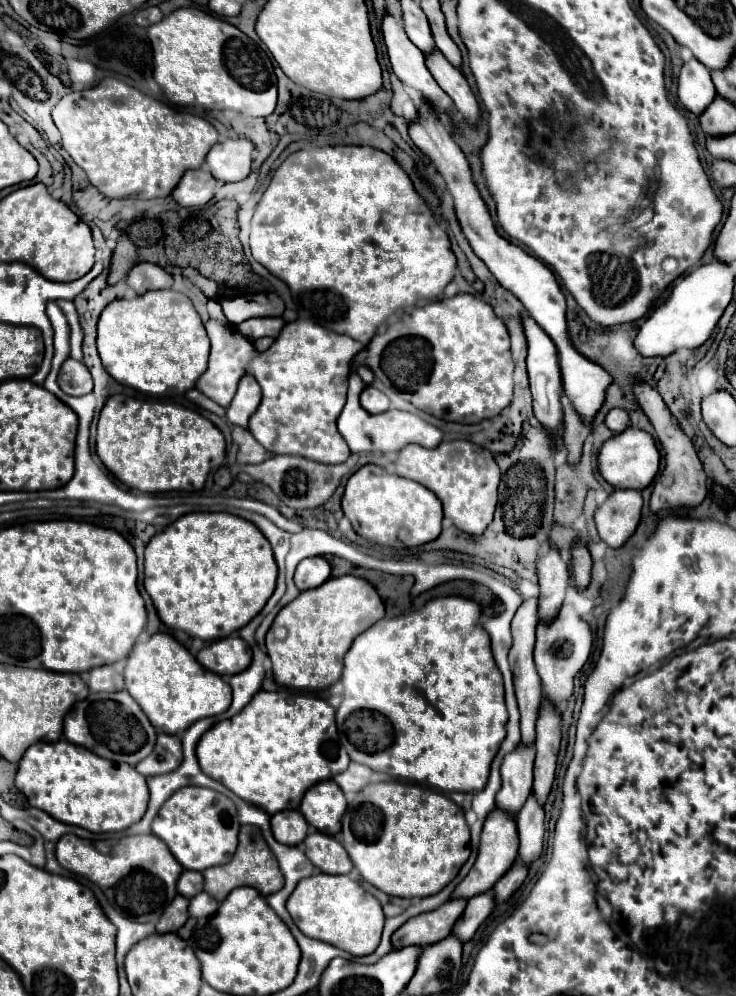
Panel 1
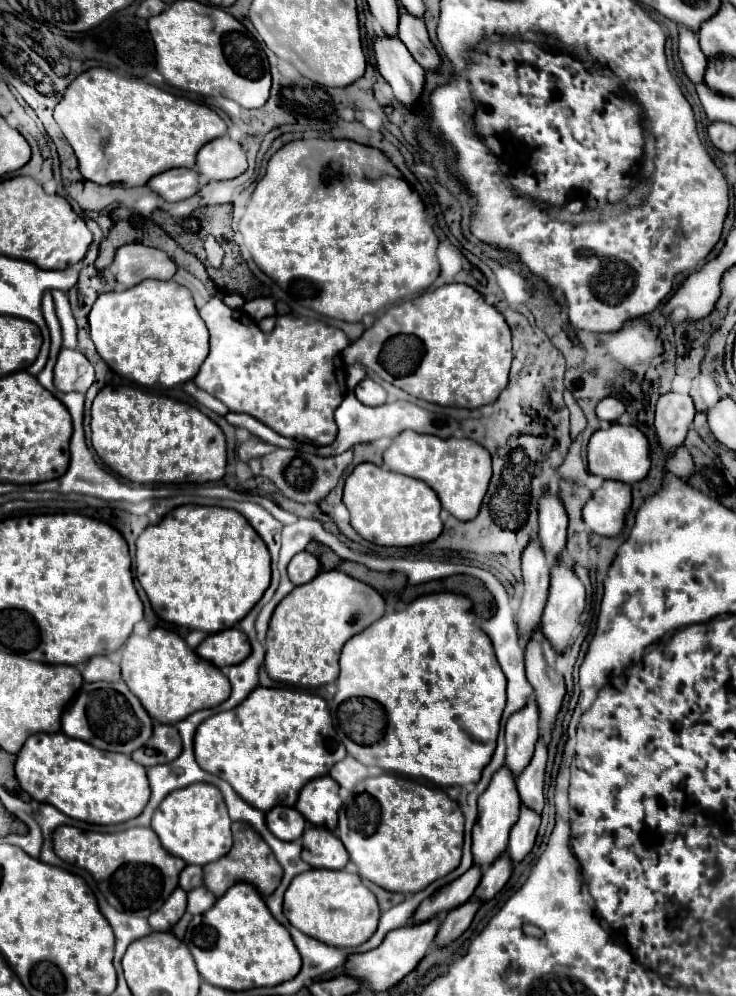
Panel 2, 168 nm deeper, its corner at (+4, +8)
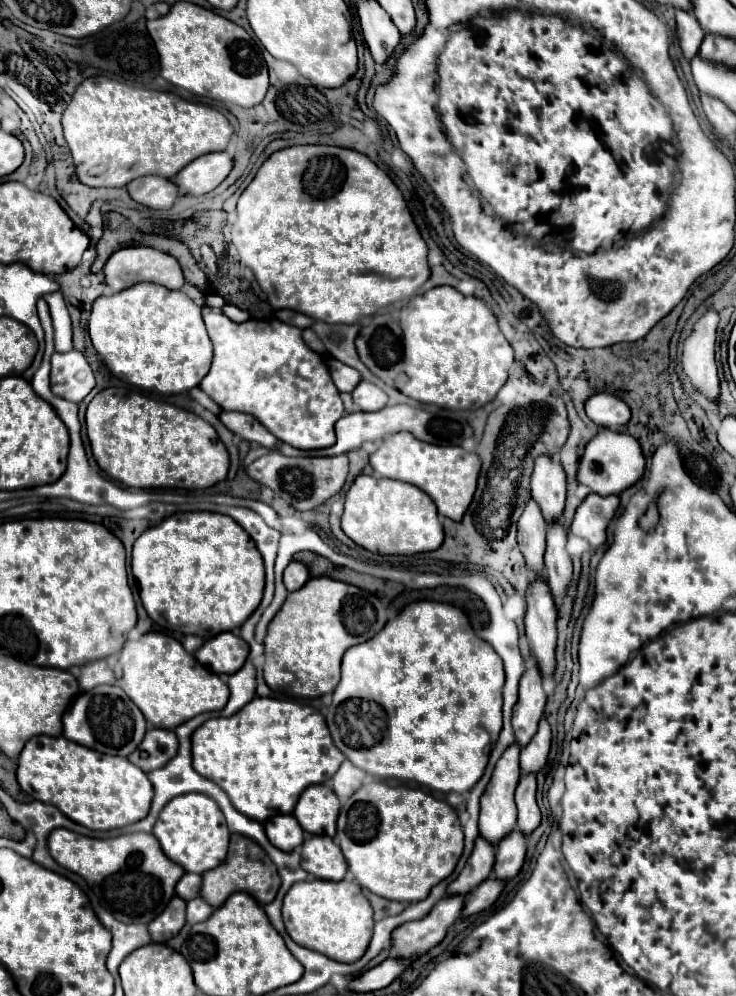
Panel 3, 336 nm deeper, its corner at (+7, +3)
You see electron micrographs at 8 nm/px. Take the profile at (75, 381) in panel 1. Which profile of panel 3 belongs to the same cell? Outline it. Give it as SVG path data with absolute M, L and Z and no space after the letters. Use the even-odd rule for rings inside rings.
M77 349L53 353L51 357L51 391L73 403L81 403L95 387L93 371L85 355Z

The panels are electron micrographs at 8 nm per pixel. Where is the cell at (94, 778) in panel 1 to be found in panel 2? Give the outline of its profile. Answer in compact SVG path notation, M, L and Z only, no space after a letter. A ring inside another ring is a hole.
M64 732L54 734L32 734L16 760L16 778L20 786L38 802L46 802L58 808L62 814L90 822L90 824L120 824L130 818L136 818L150 798L150 786L146 780L146 768L136 764L130 756L116 756L116 752L100 752L92 748L92 744L84 744L82 740L64 736Z

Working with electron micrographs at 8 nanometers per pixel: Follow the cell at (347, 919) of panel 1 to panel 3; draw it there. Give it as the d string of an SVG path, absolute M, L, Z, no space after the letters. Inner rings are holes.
M301 881L283 899L283 921L289 937L331 959L353 963L365 955L373 935L373 909L355 881Z

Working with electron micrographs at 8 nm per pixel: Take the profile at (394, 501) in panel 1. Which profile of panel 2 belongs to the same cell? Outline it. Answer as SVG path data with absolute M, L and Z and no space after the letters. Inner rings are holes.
M362 462L344 484L344 504L354 530L380 546L414 546L434 540L442 532L440 500L428 484L404 474L386 472L376 464Z

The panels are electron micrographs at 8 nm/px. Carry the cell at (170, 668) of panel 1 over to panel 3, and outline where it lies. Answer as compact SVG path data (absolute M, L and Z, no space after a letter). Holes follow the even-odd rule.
M157 631L145 633L137 641L125 641L115 673L121 689L133 697L145 719L159 729L175 729L199 713L221 711L229 699L229 687L219 675L205 669L177 639Z

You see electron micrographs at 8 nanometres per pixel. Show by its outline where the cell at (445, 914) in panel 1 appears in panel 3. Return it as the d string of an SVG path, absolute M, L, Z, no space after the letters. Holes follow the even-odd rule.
M479 835L475 839L475 849L473 849L465 869L449 885L449 893L447 895L455 895L455 893L457 895L465 895L467 891L475 889L475 885L479 885L481 881L491 877L493 863L495 863L495 845Z

